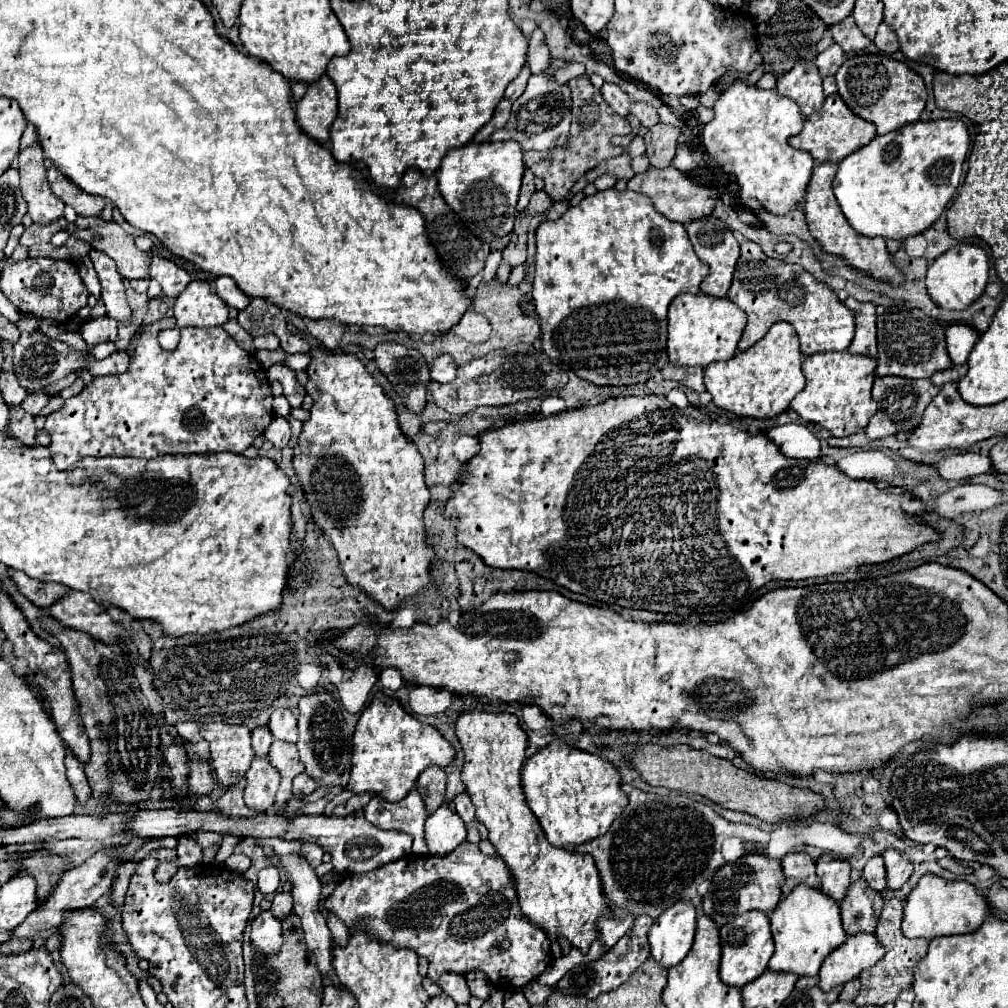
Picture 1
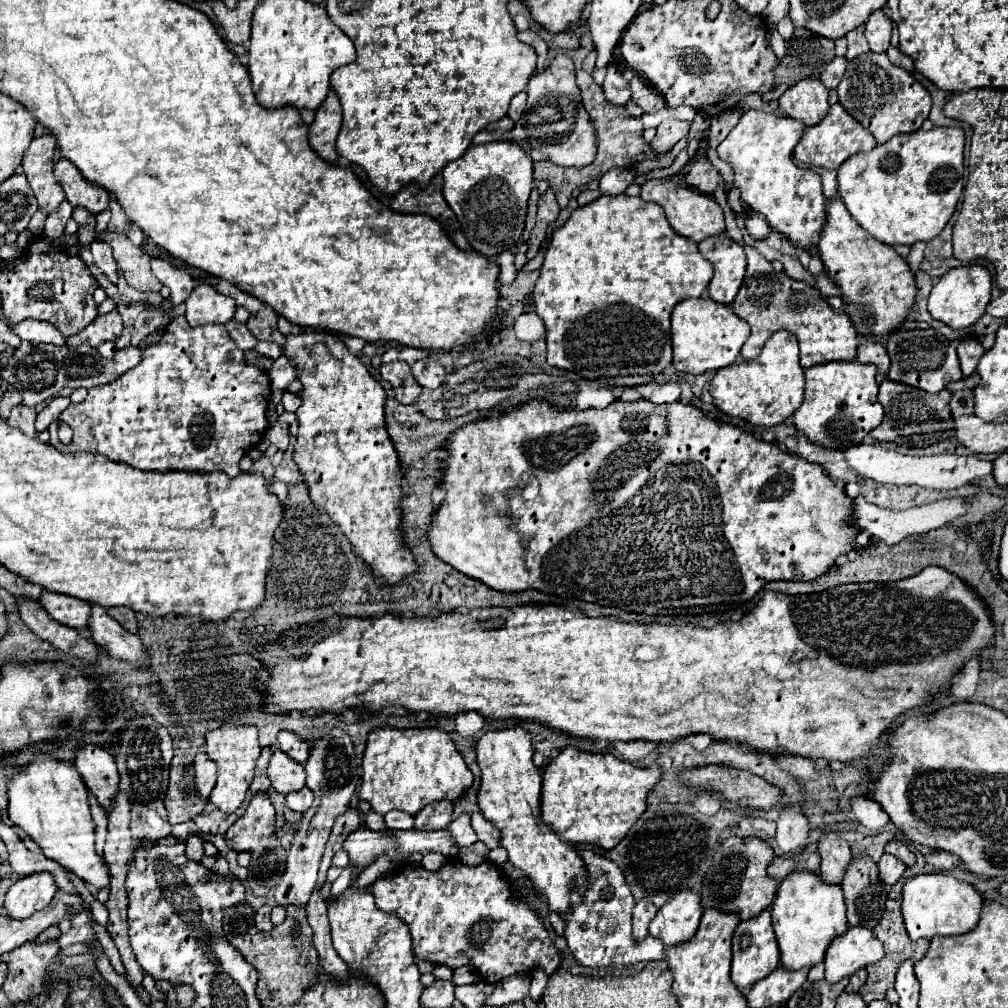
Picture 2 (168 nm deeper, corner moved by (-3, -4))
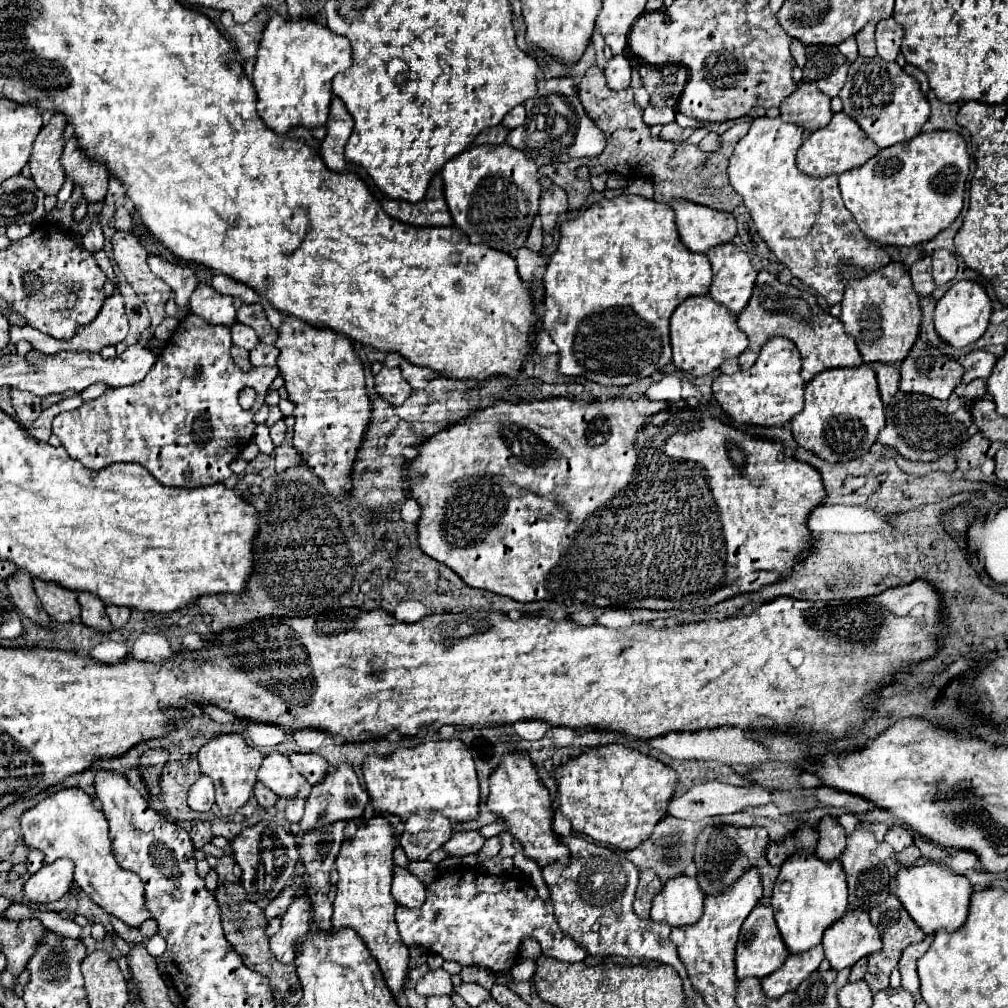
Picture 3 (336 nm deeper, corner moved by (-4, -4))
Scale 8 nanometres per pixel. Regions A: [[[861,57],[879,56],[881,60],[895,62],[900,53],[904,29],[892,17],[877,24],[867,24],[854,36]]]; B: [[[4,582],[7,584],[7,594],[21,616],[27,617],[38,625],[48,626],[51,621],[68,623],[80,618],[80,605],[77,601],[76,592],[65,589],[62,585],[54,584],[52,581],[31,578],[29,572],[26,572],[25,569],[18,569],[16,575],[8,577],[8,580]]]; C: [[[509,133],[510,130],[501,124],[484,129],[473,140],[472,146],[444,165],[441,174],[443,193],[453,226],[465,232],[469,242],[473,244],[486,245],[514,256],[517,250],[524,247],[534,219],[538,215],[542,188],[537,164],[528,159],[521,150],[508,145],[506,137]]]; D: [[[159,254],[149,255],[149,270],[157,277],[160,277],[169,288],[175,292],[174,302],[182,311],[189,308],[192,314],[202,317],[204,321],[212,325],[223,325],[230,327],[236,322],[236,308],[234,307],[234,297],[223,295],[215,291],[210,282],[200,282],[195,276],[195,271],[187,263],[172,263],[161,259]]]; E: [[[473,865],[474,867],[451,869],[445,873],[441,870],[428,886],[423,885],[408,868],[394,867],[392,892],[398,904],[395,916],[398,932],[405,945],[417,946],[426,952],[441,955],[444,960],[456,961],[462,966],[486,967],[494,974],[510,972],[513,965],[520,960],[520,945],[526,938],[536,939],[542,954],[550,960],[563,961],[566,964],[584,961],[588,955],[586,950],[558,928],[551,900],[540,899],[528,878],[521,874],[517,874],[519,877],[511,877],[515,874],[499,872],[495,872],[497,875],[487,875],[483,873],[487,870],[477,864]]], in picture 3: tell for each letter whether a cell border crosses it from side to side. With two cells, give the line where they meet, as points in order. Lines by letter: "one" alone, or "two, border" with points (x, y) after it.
A: two, border (876, 24), (874, 40), (878, 55)
B: two, border (33, 578), (32, 584), (36, 597), (51, 620)
C: two, border (506, 142), (489, 143), (472, 146)
D: two, border (200, 282), (188, 297), (188, 307)
E: two, border (426, 886), (425, 899), (419, 906), (409, 908), (401, 904), (398, 905)

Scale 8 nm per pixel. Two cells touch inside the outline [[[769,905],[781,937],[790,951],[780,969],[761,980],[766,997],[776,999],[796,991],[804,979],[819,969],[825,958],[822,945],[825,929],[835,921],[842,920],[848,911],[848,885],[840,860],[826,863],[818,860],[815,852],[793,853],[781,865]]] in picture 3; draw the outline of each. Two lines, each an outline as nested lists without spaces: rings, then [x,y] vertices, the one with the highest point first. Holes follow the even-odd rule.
[[[795,852],[781,865],[770,898],[774,919],[790,954],[822,944],[825,929],[848,911],[848,885],[840,860],[826,863],[815,852]]]
[[[822,944],[812,947],[804,953],[789,954],[780,969],[773,971],[761,980],[766,997],[776,999],[785,993],[796,991],[804,979],[819,969],[824,958]]]

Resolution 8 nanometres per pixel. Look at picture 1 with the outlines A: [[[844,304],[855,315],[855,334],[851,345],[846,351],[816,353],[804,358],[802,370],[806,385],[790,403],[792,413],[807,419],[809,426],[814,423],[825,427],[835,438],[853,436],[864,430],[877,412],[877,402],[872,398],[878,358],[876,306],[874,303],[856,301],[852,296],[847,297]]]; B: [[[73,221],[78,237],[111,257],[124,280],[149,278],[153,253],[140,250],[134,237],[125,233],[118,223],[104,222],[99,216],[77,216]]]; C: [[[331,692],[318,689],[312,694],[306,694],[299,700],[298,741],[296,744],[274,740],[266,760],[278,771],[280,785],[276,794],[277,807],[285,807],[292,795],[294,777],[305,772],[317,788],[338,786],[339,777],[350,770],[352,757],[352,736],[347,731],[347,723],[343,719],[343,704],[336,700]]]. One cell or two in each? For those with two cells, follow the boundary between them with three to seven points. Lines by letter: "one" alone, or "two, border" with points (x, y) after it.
A: two, border (848, 349), (853, 353), (871, 356), (875, 360)
B: one
C: two, border (296, 744), (297, 756), (304, 771)

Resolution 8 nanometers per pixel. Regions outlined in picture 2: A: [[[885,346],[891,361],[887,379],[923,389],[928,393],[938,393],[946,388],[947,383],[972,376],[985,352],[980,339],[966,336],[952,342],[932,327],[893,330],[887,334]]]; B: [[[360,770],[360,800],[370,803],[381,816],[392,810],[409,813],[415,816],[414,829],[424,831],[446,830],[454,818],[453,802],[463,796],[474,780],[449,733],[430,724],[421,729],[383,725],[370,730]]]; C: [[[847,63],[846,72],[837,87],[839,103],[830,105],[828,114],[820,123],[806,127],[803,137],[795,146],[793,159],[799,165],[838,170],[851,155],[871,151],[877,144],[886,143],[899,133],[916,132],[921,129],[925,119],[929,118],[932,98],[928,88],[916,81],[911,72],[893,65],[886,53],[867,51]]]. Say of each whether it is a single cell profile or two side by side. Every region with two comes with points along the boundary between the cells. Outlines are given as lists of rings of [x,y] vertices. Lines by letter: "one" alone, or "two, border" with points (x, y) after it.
A: two, border (956, 342), (956, 356), (963, 377)
B: two, border (453, 801), (447, 798), (433, 800), (426, 804), (415, 816)
C: two, border (839, 101), (839, 104), (874, 137), (877, 143)

